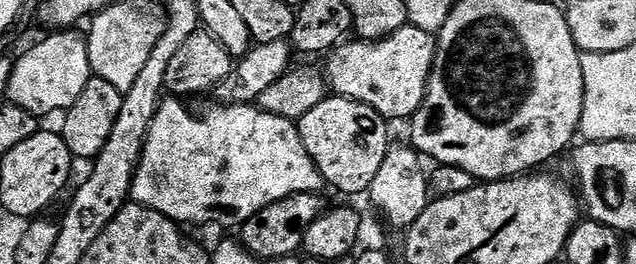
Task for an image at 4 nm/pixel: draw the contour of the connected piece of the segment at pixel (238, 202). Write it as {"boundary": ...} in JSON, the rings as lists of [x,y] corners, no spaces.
{"boundary":[[[167,97],[160,102],[131,182],[130,198],[134,202],[180,225],[216,223],[219,227],[239,229],[249,217],[285,197],[324,190],[323,174],[309,157],[296,120],[265,113],[258,105],[219,105],[216,106],[215,123],[210,123],[190,115],[183,103],[186,102],[179,97]]]}

